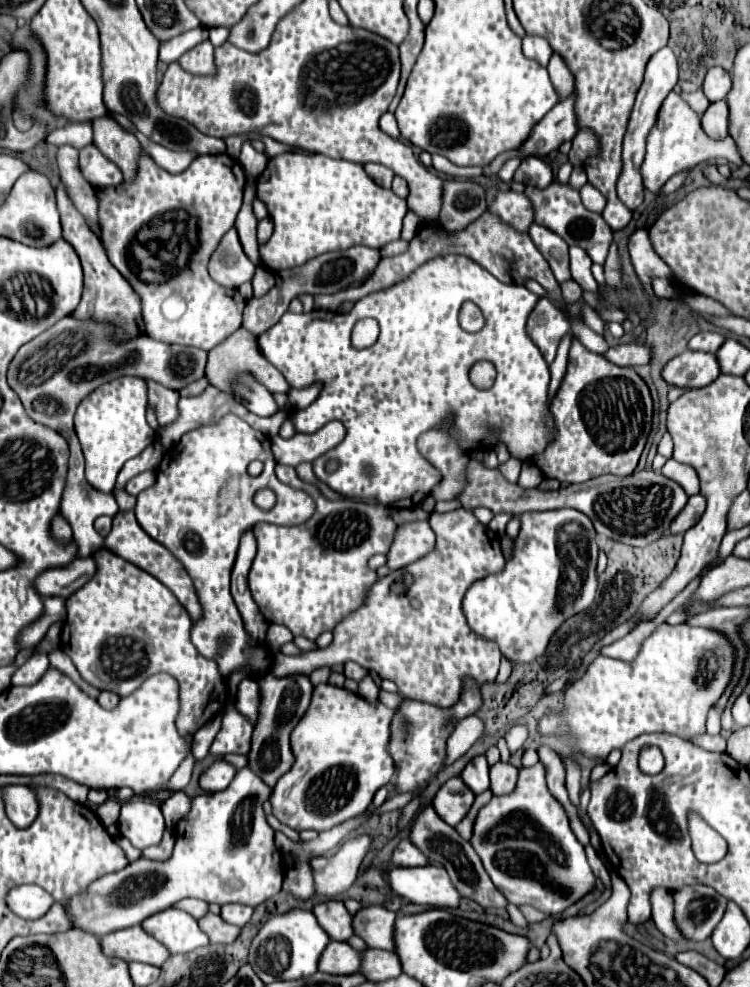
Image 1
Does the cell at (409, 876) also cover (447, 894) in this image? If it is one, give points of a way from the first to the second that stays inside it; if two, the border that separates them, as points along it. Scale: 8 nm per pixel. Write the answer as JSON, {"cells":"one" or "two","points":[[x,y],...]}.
{"cells":"one","points":[[423,883]]}

